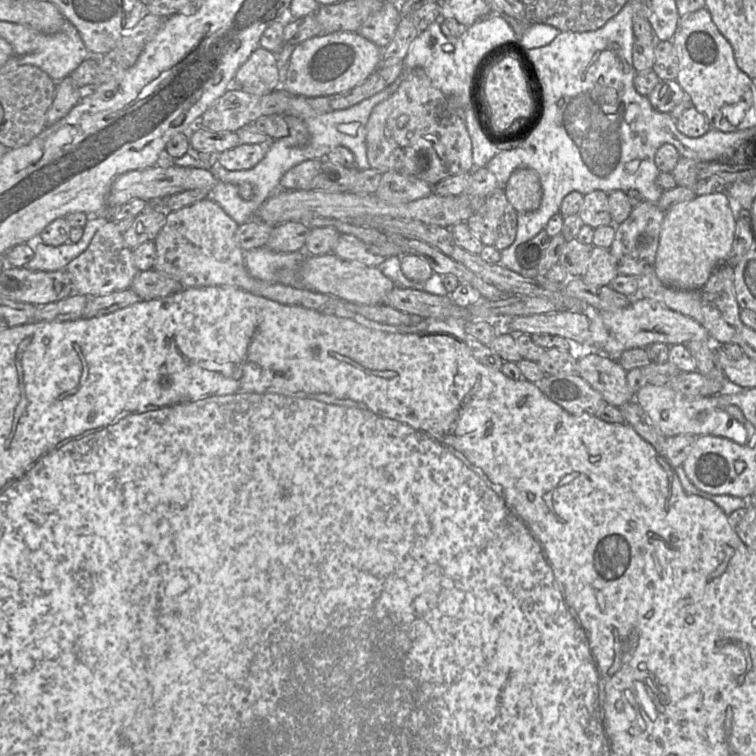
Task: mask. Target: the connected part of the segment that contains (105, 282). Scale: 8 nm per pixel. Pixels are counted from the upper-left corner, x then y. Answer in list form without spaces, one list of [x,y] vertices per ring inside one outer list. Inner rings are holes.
[[[110,220],[95,233],[87,249],[66,267],[74,293],[94,297],[129,289],[139,271],[133,263],[132,251],[126,246],[117,223]]]

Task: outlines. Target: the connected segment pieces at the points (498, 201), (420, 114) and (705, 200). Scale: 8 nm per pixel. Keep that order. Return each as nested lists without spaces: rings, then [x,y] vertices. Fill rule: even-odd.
[[[498,187],[466,222],[484,246],[502,251],[515,241],[517,219],[518,213],[507,200],[503,187]]]
[[[404,68],[402,77],[403,81],[399,85],[398,89],[389,98],[377,104],[373,108],[368,119],[366,125],[366,148],[367,159],[370,167],[379,170],[381,173],[396,171],[402,174],[411,175],[430,183],[432,186],[449,176],[454,176],[460,173],[471,173],[475,169],[472,158],[472,143],[464,121],[462,109],[459,108],[456,103],[453,103],[453,101],[444,93],[432,85],[431,80],[422,68],[414,68],[412,70],[406,70]]]
[[[726,192],[696,195],[666,210],[653,266],[658,279],[671,288],[701,288],[715,269],[728,261],[736,227],[736,210],[740,213],[745,209],[734,209]]]

